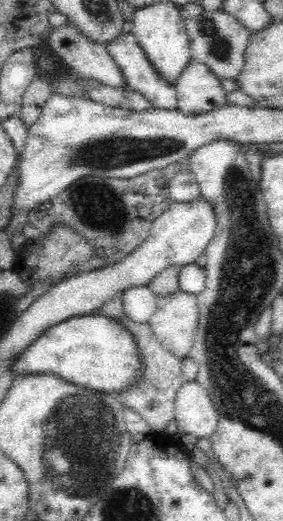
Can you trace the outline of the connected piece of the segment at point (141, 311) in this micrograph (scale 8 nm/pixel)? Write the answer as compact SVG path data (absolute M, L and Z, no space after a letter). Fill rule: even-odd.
M148 285L129 287L123 292L123 313L137 323L147 323L157 310L157 299Z

